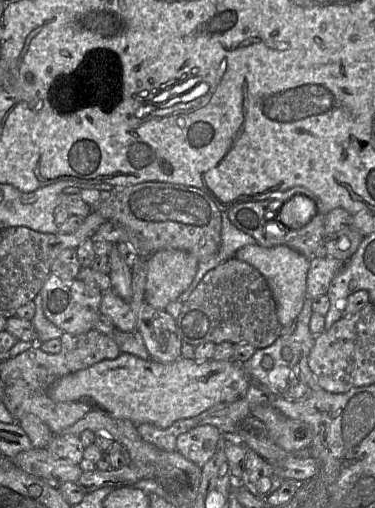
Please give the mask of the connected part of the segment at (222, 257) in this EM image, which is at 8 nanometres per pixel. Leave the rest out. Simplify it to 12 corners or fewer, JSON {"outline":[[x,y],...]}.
{"outline":[[223,211],[218,252],[199,262],[196,275],[180,295],[184,303],[208,271],[235,256],[241,247],[257,244],[236,228]]}

